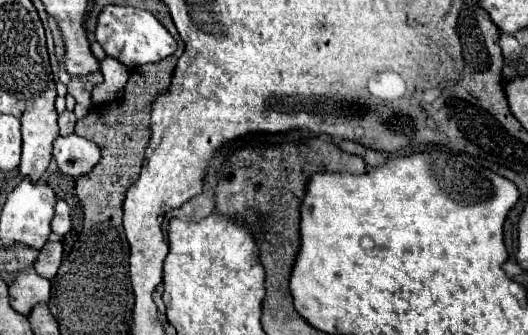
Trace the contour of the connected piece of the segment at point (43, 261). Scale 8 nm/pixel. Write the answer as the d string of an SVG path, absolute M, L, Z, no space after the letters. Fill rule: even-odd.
M46 243L44 249L40 249L34 269L38 275L52 279L60 267L60 261L62 261L62 243Z

